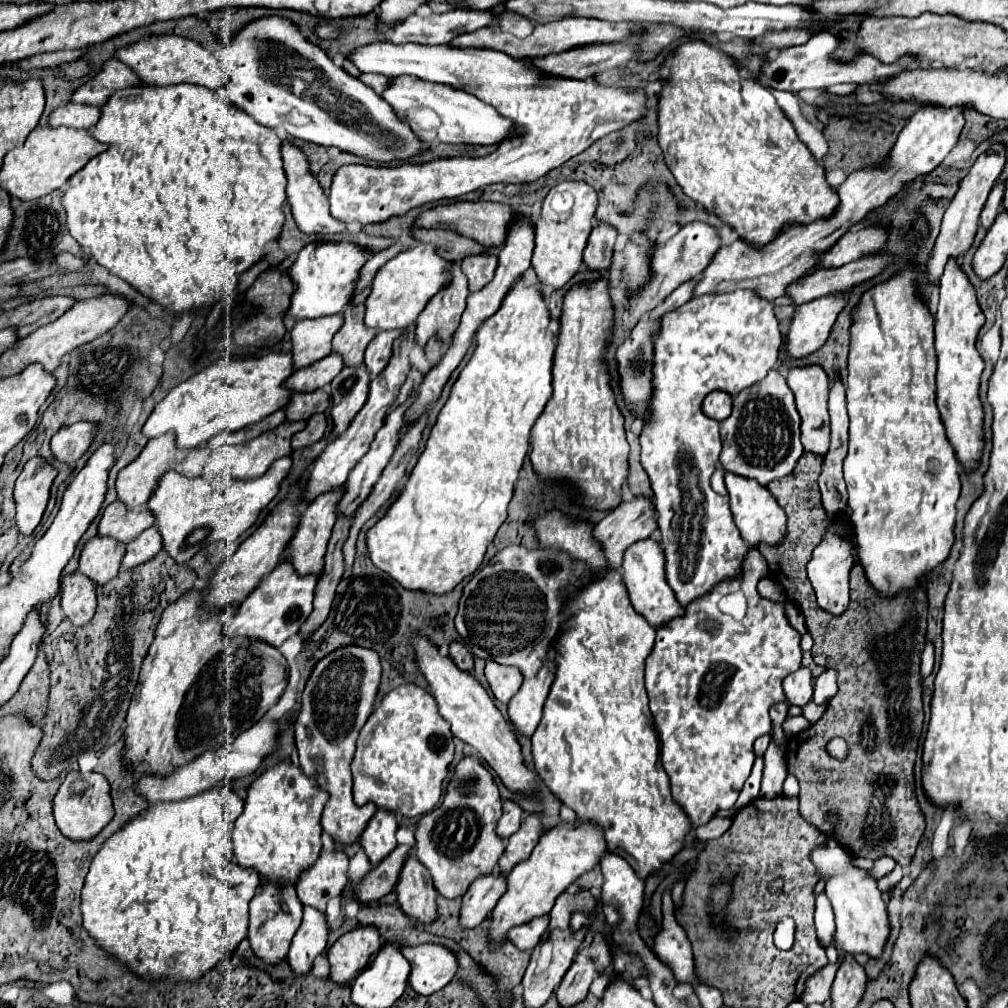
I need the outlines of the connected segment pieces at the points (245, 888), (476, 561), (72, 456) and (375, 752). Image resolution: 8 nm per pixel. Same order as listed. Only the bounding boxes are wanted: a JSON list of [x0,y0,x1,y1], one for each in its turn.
[[81,789,261,983],[365,279,555,595],[51,421,97,463],[351,685,453,819]]

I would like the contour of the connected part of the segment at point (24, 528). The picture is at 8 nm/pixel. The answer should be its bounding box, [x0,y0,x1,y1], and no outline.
[15,457,59,535]

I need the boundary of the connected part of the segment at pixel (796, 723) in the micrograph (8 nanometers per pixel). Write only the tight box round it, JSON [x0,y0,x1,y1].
[783,715,811,731]

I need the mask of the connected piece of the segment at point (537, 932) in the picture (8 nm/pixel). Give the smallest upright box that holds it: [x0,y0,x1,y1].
[509,915,549,951]

